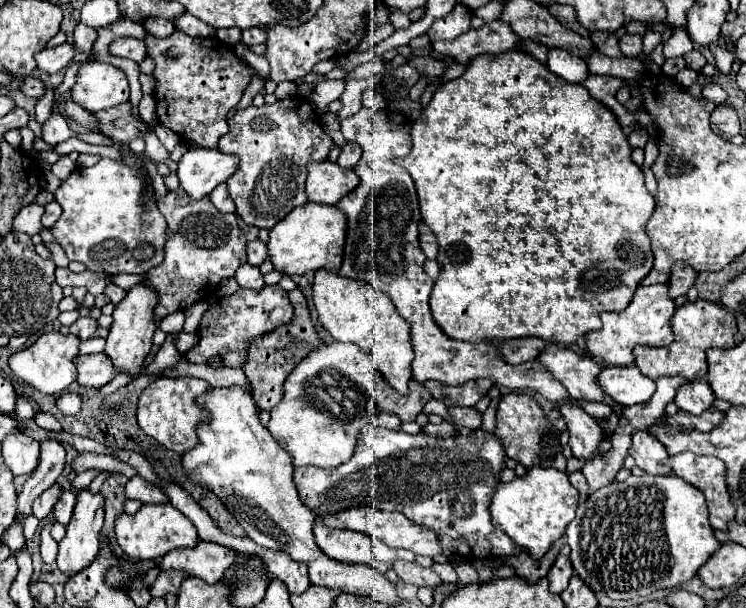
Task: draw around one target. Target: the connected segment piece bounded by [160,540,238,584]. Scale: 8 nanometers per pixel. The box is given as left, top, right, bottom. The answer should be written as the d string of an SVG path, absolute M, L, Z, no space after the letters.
M198 540L198 544L188 550L172 550L166 554L160 568L186 570L190 576L196 576L208 584L216 584L222 580L224 570L236 562L236 556L238 552L228 546Z

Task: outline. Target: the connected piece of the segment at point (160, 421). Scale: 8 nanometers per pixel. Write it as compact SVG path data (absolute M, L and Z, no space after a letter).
M158 376L156 380L152 380L148 384L148 388L140 394L138 398L138 426L152 436L156 442L160 442L164 448L174 450L176 454L184 454L190 448L194 448L198 444L198 436L196 436L196 426L200 420L206 418L206 412L200 410L200 406L196 406L196 396L204 394L208 390L208 382L200 380L200 378L166 378L166 376Z

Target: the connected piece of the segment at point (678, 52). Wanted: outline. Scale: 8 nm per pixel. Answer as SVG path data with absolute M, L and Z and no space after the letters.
M684 28L674 30L672 36L663 44L665 59L682 57L692 50L692 40L688 38L688 32Z

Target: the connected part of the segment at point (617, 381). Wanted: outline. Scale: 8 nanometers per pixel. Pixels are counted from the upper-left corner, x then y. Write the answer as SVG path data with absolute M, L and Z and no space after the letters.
M634 364L604 368L600 374L600 386L622 406L646 402L656 392L656 382L646 378Z

